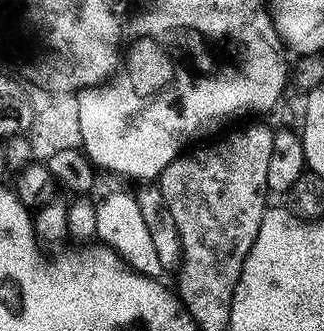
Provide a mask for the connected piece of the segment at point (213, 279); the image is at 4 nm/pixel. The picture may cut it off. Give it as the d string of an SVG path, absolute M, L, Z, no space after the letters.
M250 127L227 139L219 138L215 147L203 146L199 155L191 159L177 159L168 165L168 169L164 169L160 180L162 199L166 202L166 211L182 242L182 272L178 275L176 293L184 293L181 300L189 315L194 305L192 301L198 301L196 305L202 305L202 301L218 303L224 307L224 311L230 311L234 303L234 290L238 287L242 269L256 245L260 225L268 210L268 165L274 155L274 137L275 132L266 127Z

